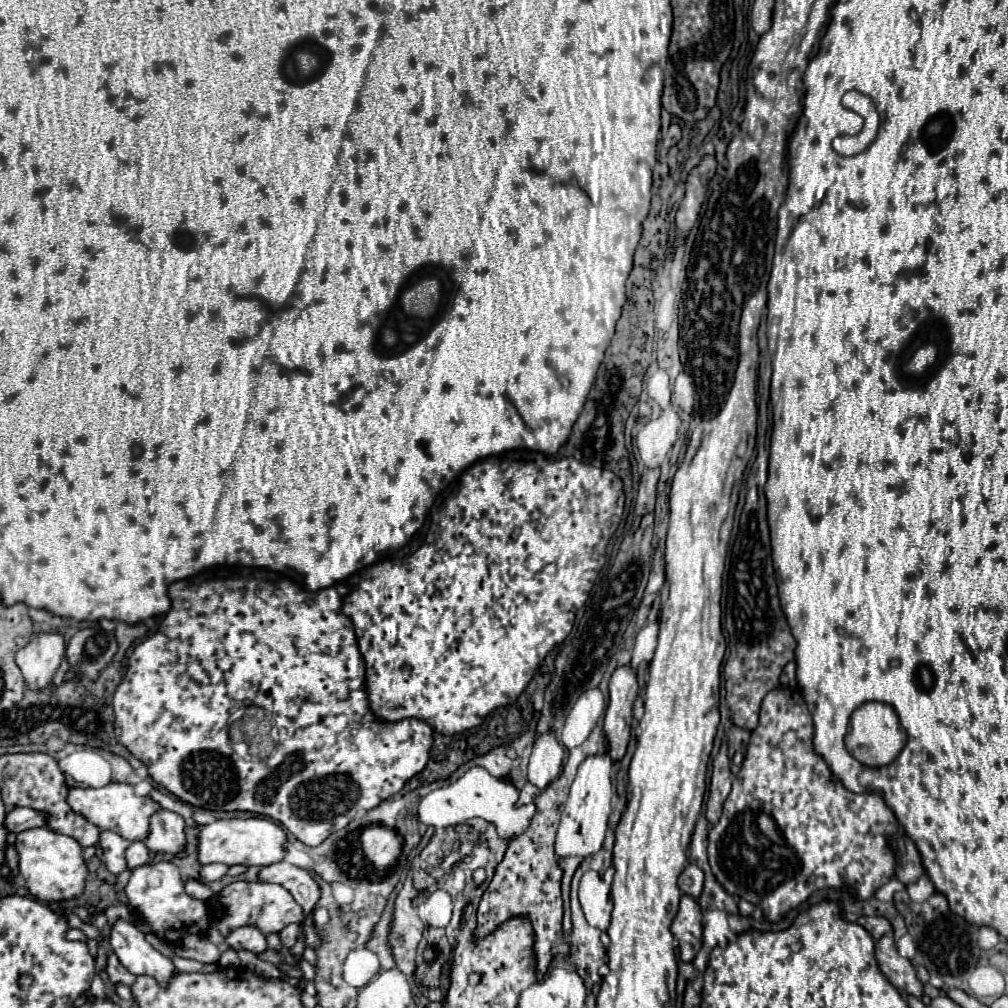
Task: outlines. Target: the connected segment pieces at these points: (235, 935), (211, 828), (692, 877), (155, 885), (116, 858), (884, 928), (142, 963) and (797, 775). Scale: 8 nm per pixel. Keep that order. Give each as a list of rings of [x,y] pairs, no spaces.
[[[237,927],[235,931],[229,931],[227,943],[231,949],[249,949],[253,953],[263,953],[267,949],[265,935],[257,927]]]
[[[249,817],[249,819],[219,819],[209,825],[199,827],[197,835],[197,859],[201,865],[225,863],[225,865],[271,865],[283,859],[285,831],[269,819]]]
[[[689,863],[679,875],[679,889],[689,897],[699,899],[699,895],[703,893],[703,871],[697,865]]]
[[[159,861],[133,869],[133,875],[125,887],[131,907],[151,925],[151,931],[167,941],[177,941],[187,933],[205,933],[209,929],[209,909],[203,901],[191,899],[185,893],[185,883],[179,875],[177,865]]]
[[[101,831],[99,835],[99,845],[103,849],[103,859],[107,869],[113,875],[119,875],[121,871],[127,869],[125,863],[125,849],[131,845],[127,839],[123,839],[121,835],[113,833],[113,831]]]
[[[867,917],[865,927],[871,931],[873,939],[881,939],[883,935],[891,933],[891,923],[885,917]]]
[[[117,919],[109,931],[109,943],[121,965],[133,975],[151,975],[161,985],[167,985],[167,981],[171,979],[175,969],[171,959],[153,949],[139,927],[135,927],[133,923]]]
[[[777,687],[773,691],[769,691],[763,699],[761,705],[761,717],[759,717],[759,725],[753,729],[751,733],[751,741],[747,747],[747,755],[745,761],[741,765],[739,775],[733,779],[733,789],[723,805],[723,813],[719,817],[719,821],[709,829],[709,865],[713,869],[713,875],[717,877],[717,881],[725,887],[727,893],[737,893],[739,897],[747,899],[753,905],[759,905],[763,909],[765,919],[769,921],[779,921],[783,917],[783,913],[787,913],[789,909],[797,907],[801,901],[805,901],[815,889],[821,887],[841,887],[841,885],[853,885],[857,891],[859,899],[867,899],[871,895],[875,895],[875,891],[887,883],[891,879],[891,875],[895,873],[895,855],[889,847],[887,851],[887,837],[893,835],[897,831],[897,819],[893,815],[893,811],[887,807],[887,803],[875,795],[875,793],[863,793],[857,795],[853,791],[847,791],[841,781],[837,781],[837,777],[833,775],[833,771],[829,769],[829,765],[825,763],[825,759],[821,759],[815,751],[813,751],[813,719],[811,713],[801,697],[799,691],[791,691],[787,687]]]

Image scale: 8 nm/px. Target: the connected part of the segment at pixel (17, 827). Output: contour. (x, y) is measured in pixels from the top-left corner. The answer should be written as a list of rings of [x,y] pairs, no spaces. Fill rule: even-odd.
[[[23,807],[23,809],[15,809],[7,815],[5,819],[5,827],[7,827],[7,833],[21,833],[25,829],[31,829],[31,827],[43,827],[45,825],[45,815],[41,815],[39,811],[35,809],[29,809],[29,807]]]

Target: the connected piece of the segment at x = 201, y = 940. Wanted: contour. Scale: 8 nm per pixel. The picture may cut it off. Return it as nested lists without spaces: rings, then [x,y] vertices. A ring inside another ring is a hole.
[[[187,935],[183,943],[175,947],[175,953],[179,957],[195,959],[201,963],[217,963],[219,961],[219,949],[209,941],[207,935]]]

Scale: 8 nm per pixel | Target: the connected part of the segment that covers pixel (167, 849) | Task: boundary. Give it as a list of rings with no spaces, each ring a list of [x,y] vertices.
[[[159,809],[151,815],[149,835],[143,839],[149,851],[163,851],[163,853],[183,853],[185,845],[185,819],[173,811]]]

